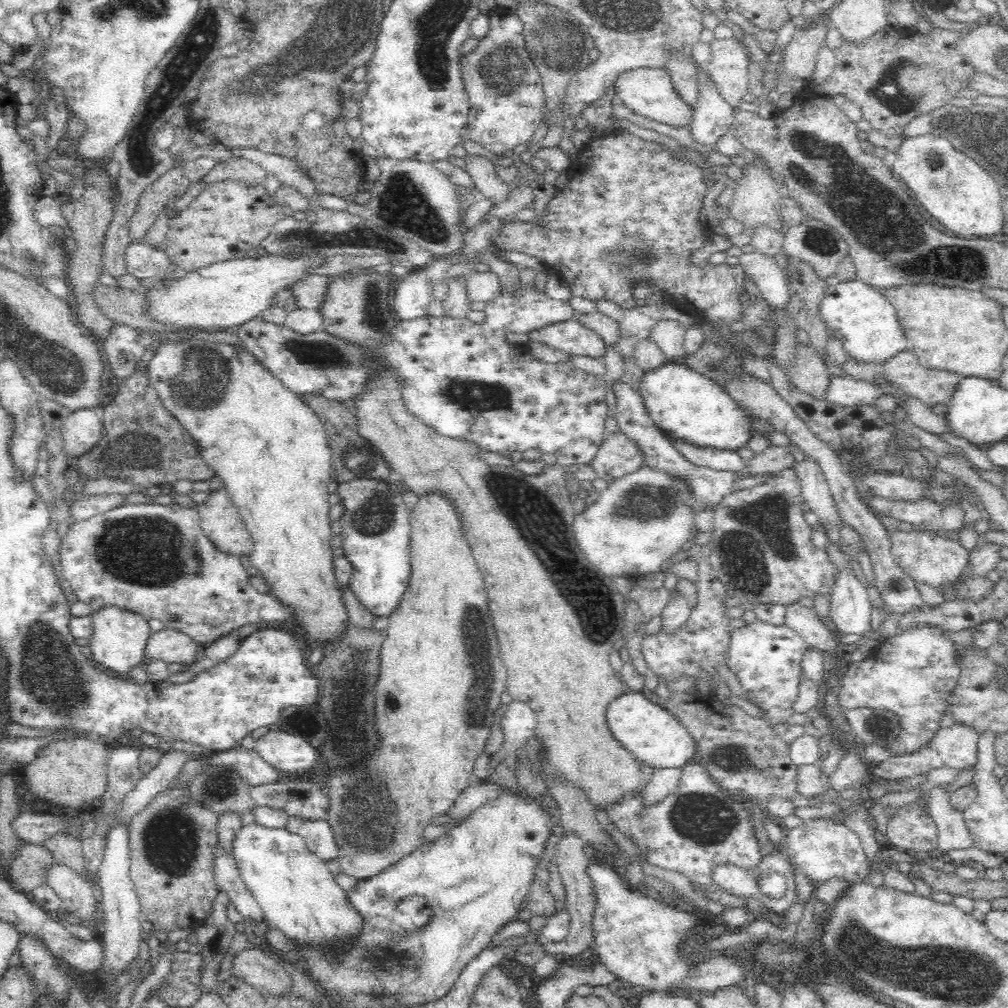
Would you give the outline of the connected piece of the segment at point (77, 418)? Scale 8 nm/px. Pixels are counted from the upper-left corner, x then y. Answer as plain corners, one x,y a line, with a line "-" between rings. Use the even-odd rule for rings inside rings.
84,409
69,414
61,428
62,453
67,458
82,458
103,437
102,417
95,409

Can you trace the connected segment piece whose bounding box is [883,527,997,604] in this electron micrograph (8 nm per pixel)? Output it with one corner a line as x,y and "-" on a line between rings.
883,528
890,541
890,556
894,558
894,564
916,584
936,588
945,601
955,604
978,604
984,602
986,597
993,596
997,589
996,582
990,580
987,574
973,574
972,566
969,566
971,551
962,546
957,538
938,536
930,531
905,532

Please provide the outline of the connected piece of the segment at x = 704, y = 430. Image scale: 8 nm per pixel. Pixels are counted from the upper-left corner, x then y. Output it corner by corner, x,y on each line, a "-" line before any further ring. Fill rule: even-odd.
666,362
660,368
645,374
639,395
654,424
676,441
682,441
699,449
736,451
742,446
747,446
748,440
754,435
751,416
745,409
728,396
715,380
686,367
682,362

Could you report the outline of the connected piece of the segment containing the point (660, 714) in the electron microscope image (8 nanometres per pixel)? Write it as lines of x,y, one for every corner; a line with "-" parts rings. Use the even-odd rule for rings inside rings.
638,691
624,693
610,704
608,722
618,742
647,766
682,768
697,758
694,737
682,727
678,717

